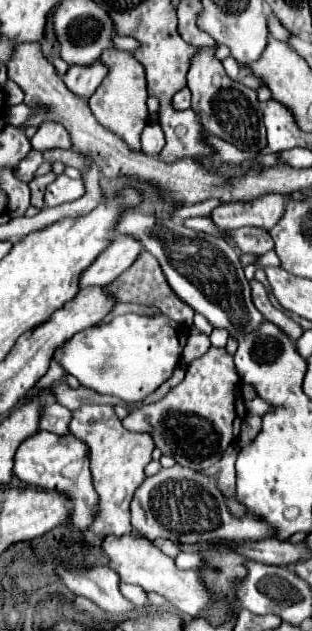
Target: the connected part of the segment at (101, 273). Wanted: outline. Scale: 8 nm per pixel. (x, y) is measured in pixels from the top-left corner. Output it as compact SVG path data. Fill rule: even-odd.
M119 236L111 240L111 246L107 246L107 250L103 250L103 254L99 254L99 258L95 258L95 262L81 276L79 286L89 288L89 286L105 286L113 282L135 262L135 258L141 252L143 246L129 236Z

